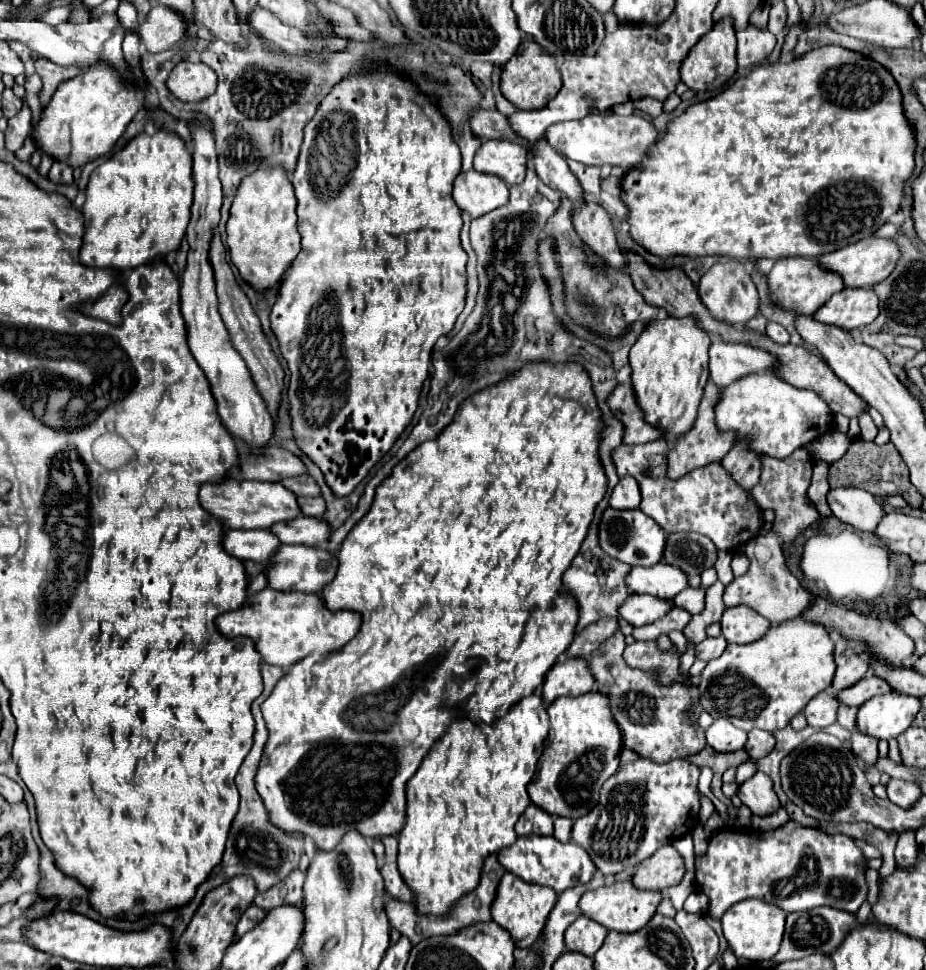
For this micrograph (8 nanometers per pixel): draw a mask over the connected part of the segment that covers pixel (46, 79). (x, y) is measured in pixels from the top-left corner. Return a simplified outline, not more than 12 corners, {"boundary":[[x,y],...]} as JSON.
{"boundary":[[40,57],[36,73],[42,77],[38,93],[42,107],[62,81],[80,73]]}

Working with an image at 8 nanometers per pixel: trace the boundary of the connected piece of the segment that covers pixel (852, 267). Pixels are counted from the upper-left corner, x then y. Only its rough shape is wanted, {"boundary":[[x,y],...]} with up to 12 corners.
{"boundary":[[866,237],[820,257],[846,287],[874,287],[900,261],[894,239]]}

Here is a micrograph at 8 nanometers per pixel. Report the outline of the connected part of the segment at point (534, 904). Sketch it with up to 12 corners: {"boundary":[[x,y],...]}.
{"boundary":[[510,873],[498,883],[492,919],[528,949],[558,895]]}

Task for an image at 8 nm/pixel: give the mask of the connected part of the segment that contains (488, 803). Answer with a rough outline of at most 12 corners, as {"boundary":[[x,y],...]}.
{"boundary":[[548,713],[454,717],[406,787],[398,865],[444,915],[516,841]]}

